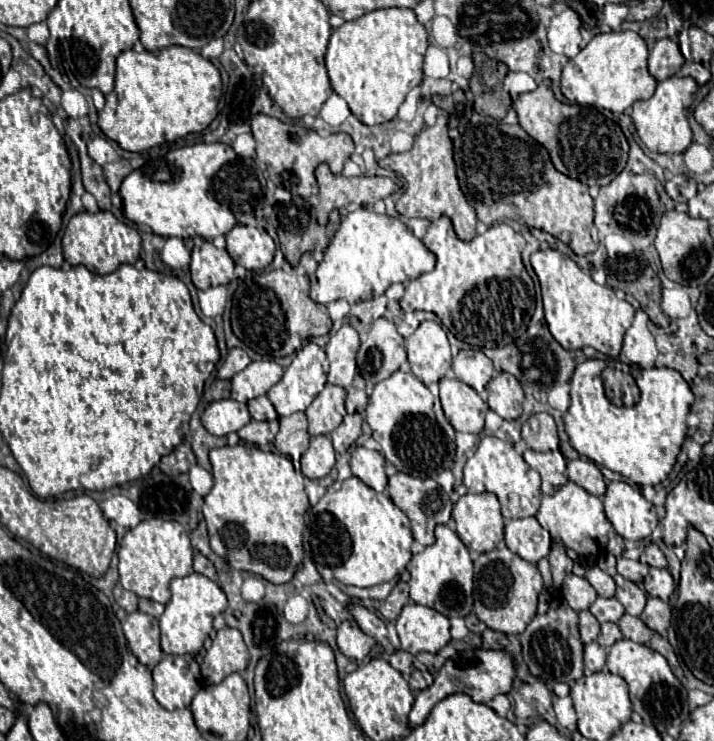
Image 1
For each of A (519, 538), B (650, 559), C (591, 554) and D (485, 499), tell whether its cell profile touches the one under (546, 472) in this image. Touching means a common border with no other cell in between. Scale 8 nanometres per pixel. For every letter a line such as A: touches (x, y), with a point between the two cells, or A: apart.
A: apart
B: apart
C: touches (556, 491)
D: apart

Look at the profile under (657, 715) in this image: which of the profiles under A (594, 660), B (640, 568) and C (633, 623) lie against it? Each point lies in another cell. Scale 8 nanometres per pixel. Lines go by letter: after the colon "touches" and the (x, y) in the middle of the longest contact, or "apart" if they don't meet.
A: touches (606, 658)
B: apart
C: touches (635, 642)

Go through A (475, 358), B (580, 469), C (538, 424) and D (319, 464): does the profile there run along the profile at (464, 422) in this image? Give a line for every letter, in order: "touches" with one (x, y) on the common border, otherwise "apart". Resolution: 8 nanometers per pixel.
A: touches (465, 383)
B: apart
C: apart
D: apart

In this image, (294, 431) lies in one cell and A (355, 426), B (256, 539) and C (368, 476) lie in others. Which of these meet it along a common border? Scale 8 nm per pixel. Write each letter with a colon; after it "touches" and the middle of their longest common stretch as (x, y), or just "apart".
A: apart
B: touches (285, 455)
C: apart

